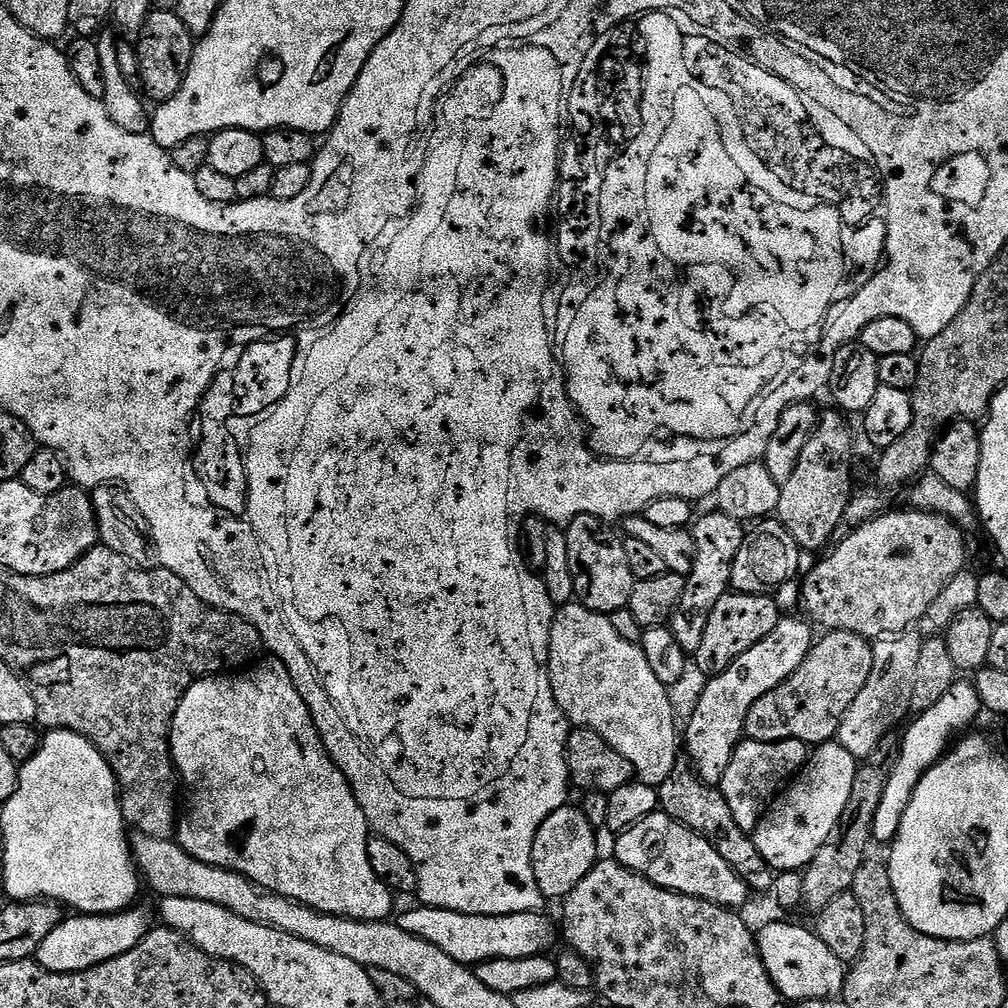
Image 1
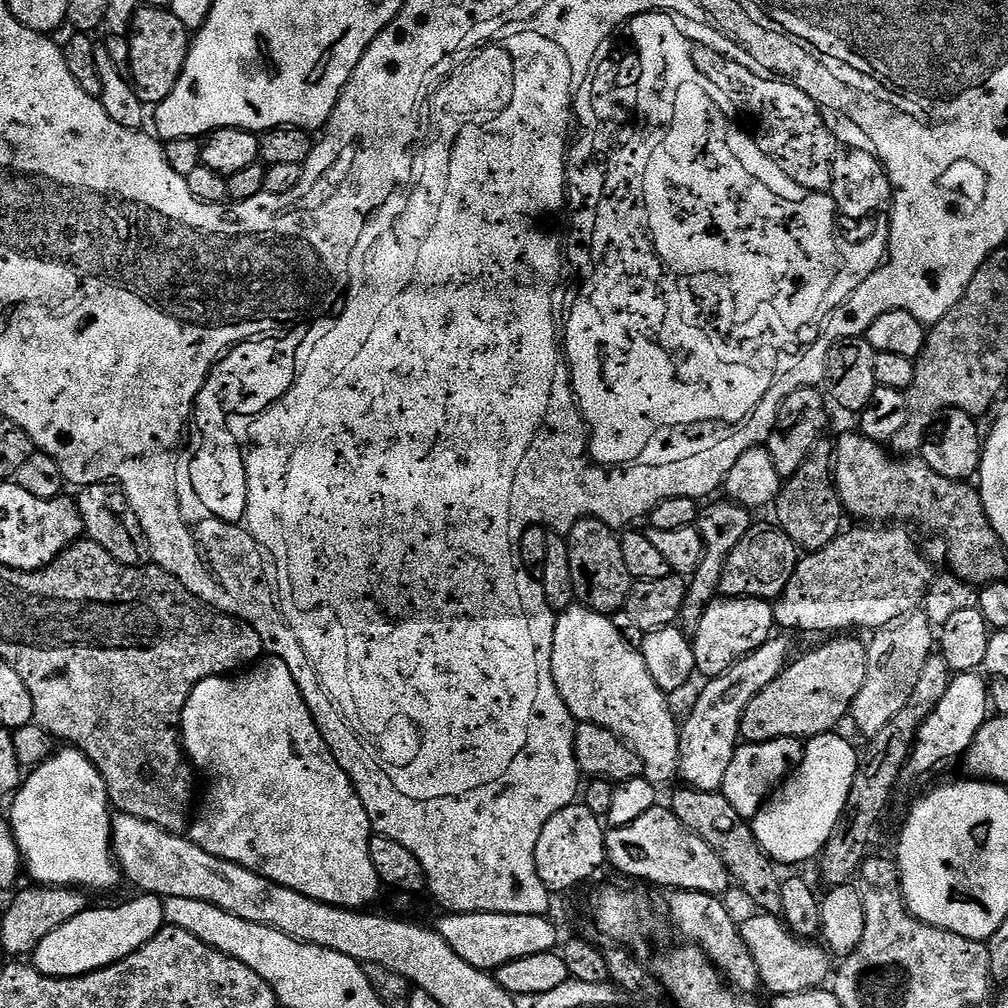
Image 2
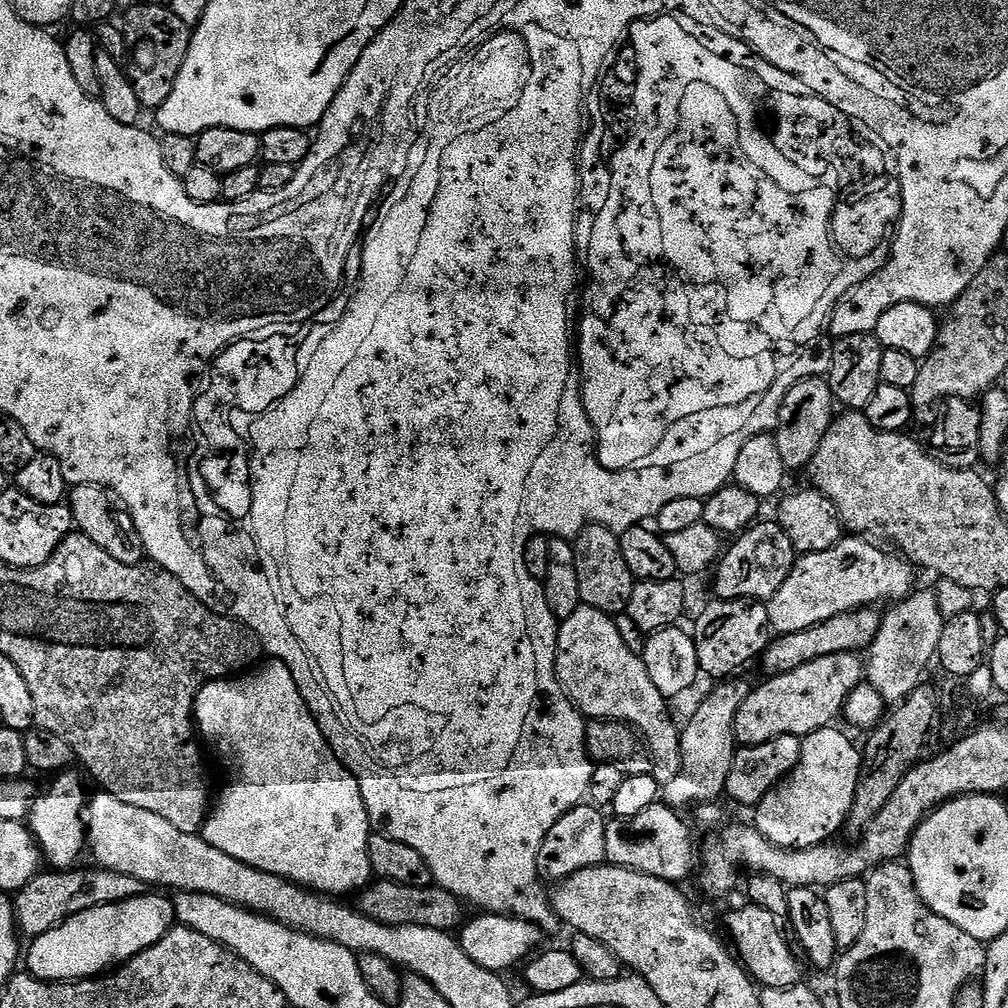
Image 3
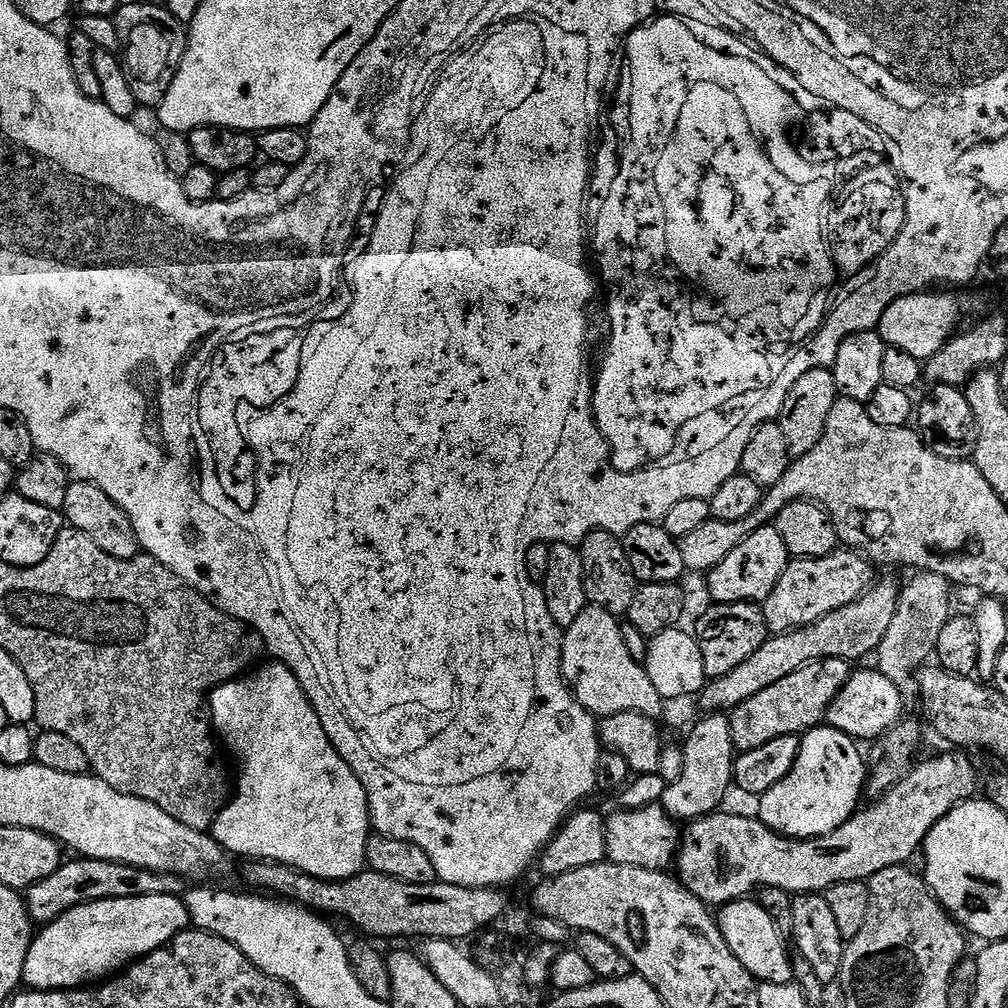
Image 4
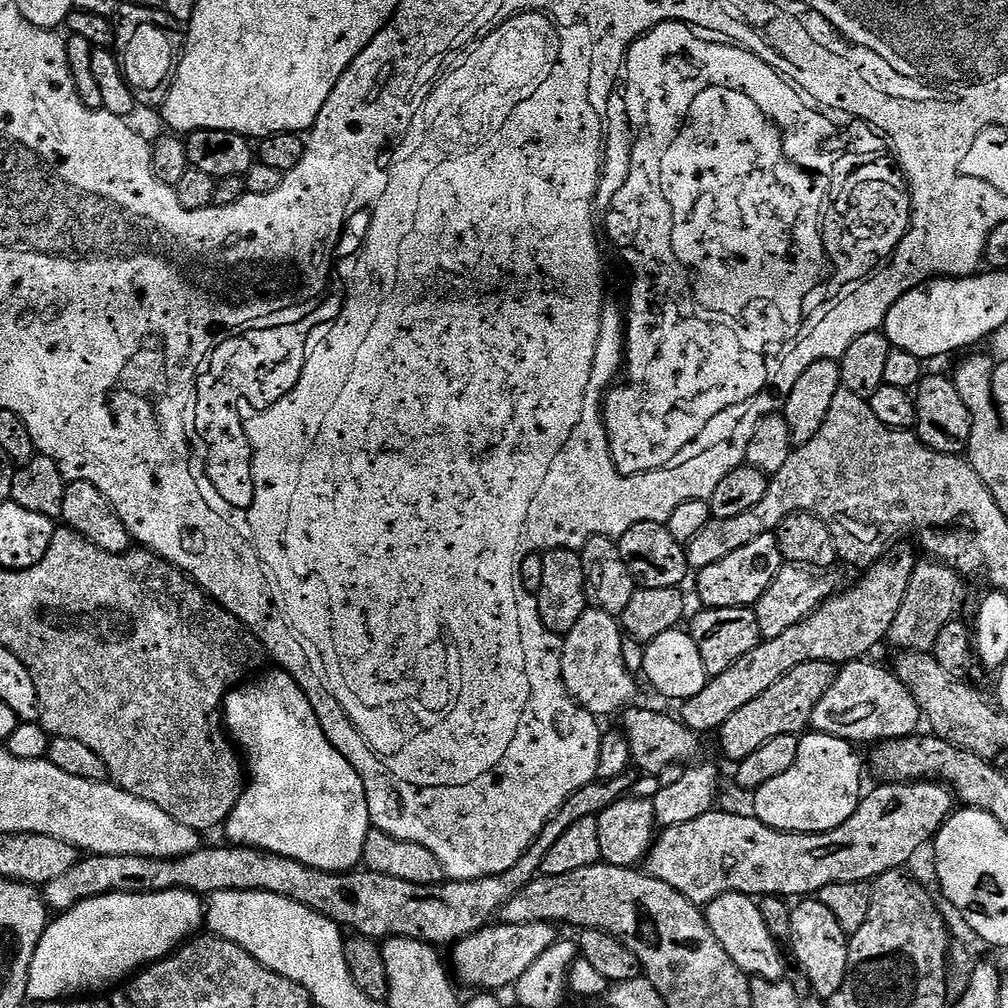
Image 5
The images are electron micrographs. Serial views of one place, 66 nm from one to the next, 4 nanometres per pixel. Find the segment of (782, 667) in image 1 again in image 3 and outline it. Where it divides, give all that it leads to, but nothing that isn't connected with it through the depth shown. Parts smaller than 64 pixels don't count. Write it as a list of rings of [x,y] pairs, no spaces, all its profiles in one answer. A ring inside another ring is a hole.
[[[729,678],[715,685],[716,689],[701,702],[696,708],[696,713],[688,720],[688,725],[683,725],[680,734],[680,753],[682,754],[682,770],[674,782],[663,785],[662,800],[670,808],[677,810],[691,809],[698,804],[711,804],[719,801],[725,795],[727,778],[730,776],[731,764],[735,760],[735,754],[738,749],[736,735],[734,734],[734,718],[738,706],[748,697],[750,684],[741,678]]]

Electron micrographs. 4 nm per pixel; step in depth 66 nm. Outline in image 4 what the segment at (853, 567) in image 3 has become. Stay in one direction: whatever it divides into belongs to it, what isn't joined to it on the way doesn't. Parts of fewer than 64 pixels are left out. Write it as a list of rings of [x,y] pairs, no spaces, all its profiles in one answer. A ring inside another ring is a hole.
[[[837,550],[829,556],[813,560],[788,561],[778,584],[762,601],[764,617],[769,633],[781,636],[793,632],[795,628],[810,626],[818,622],[818,618],[826,618],[834,610],[842,610],[842,606],[850,606],[850,602],[867,592],[874,583],[874,565],[867,556],[851,550]]]

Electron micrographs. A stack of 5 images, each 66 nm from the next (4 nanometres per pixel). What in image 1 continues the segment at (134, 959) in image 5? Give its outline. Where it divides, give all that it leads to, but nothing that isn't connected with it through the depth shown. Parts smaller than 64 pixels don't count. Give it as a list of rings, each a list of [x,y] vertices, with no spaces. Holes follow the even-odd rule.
[[[133,906],[123,912],[112,912],[108,916],[72,914],[49,934],[42,946],[38,946],[34,959],[47,972],[81,972],[105,964],[110,958],[118,958],[126,954],[126,950],[134,950],[134,946],[142,942],[153,924],[154,921],[140,906]]]

